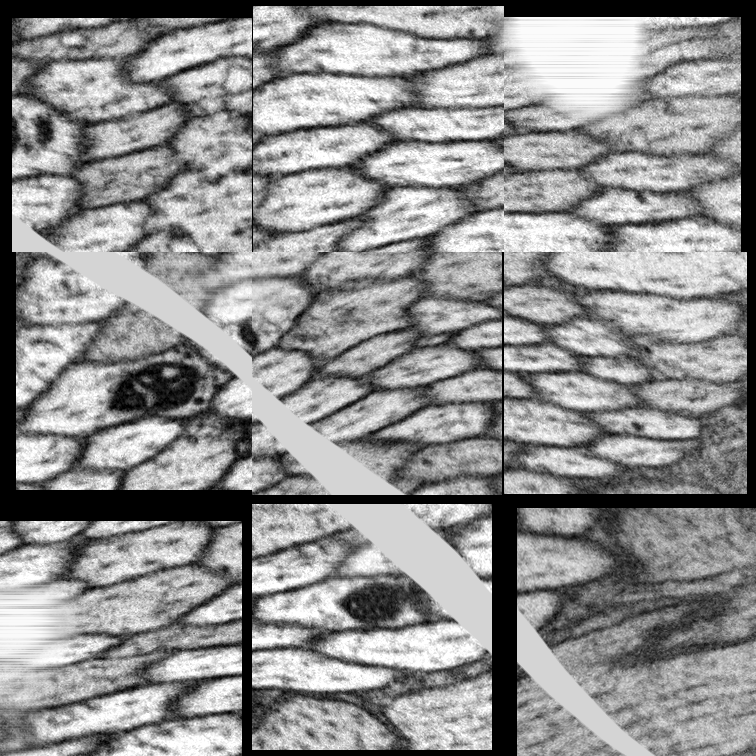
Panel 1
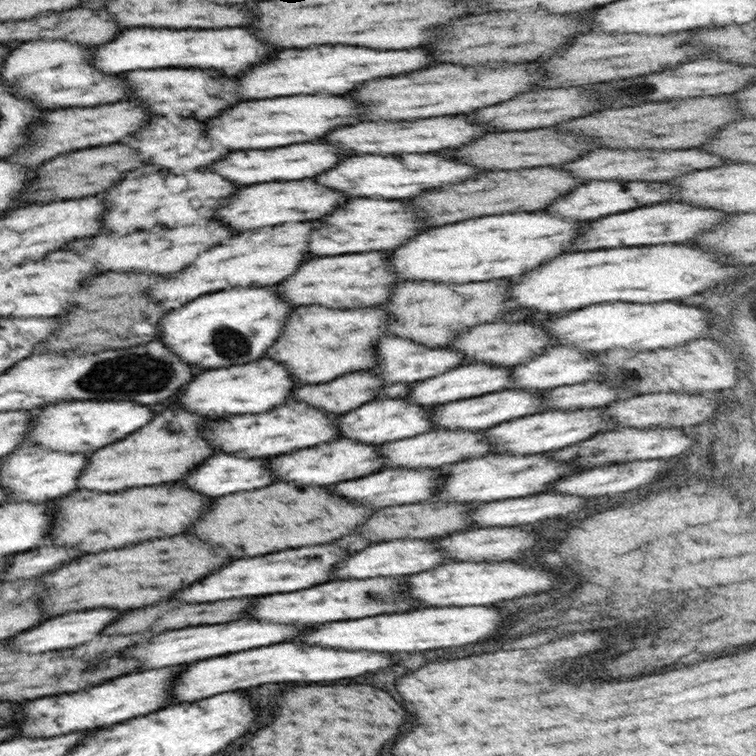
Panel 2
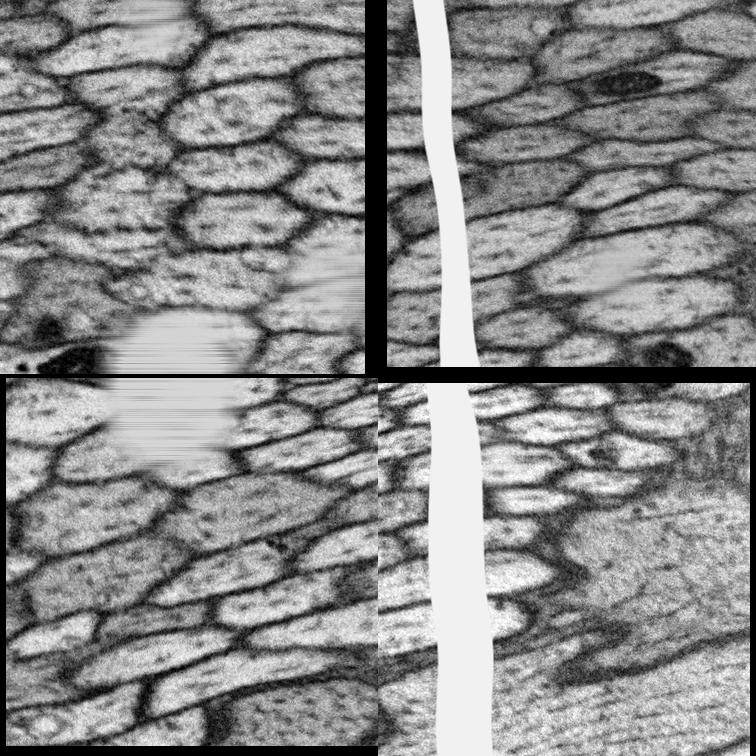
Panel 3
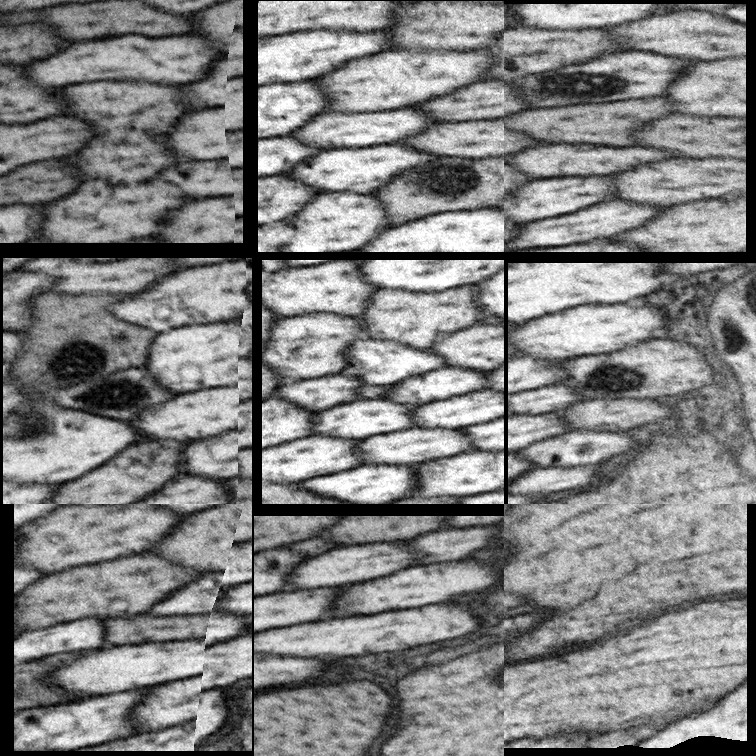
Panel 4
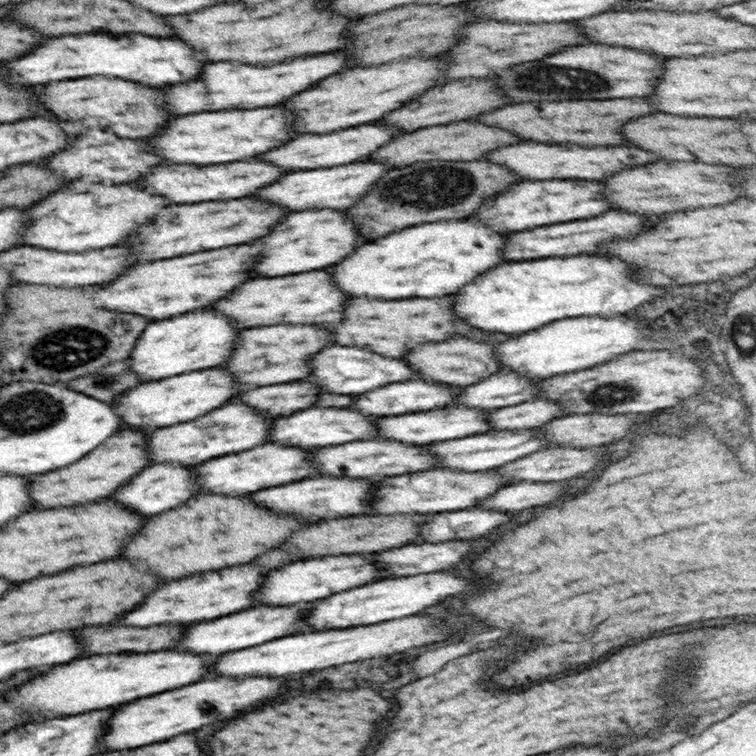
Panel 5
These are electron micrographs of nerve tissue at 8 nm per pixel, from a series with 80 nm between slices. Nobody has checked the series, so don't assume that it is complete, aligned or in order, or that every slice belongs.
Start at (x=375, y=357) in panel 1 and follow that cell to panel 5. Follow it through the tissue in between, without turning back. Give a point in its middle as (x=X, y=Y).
(x=282, y=399)

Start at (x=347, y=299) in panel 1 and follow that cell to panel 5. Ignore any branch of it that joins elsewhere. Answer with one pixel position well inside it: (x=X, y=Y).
(x=267, y=355)

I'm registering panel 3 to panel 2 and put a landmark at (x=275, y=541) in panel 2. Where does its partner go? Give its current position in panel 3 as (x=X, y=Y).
(x=261, y=528)

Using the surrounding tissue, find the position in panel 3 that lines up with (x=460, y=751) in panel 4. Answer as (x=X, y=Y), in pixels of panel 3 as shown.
(x=501, y=755)

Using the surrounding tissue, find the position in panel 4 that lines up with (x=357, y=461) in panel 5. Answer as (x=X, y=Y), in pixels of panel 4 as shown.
(x=376, y=452)

